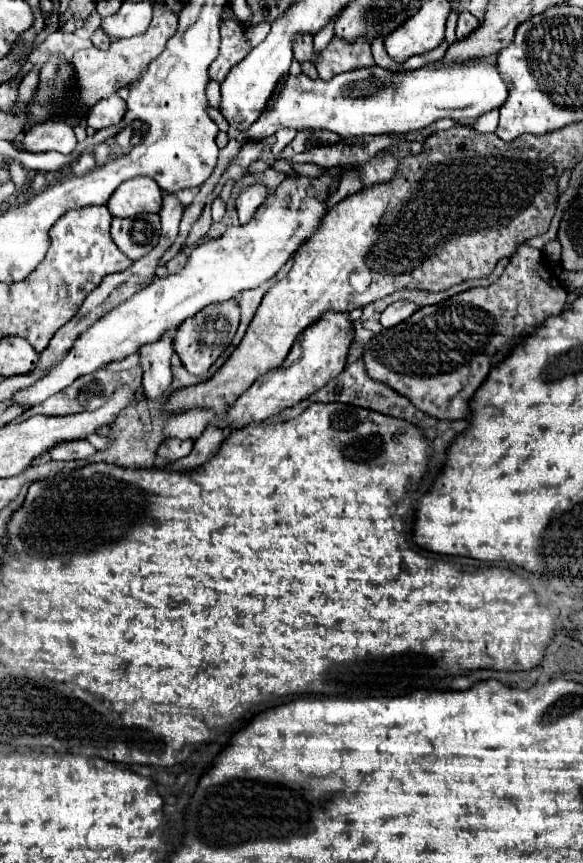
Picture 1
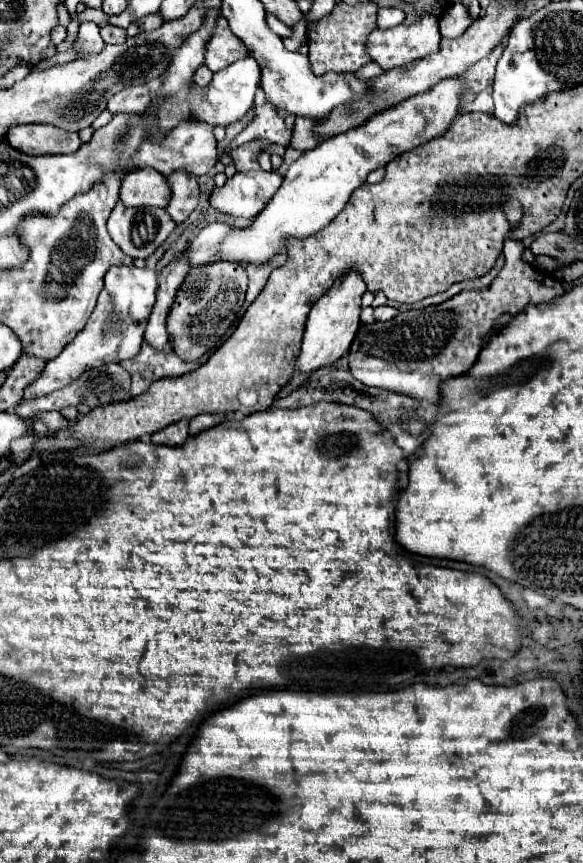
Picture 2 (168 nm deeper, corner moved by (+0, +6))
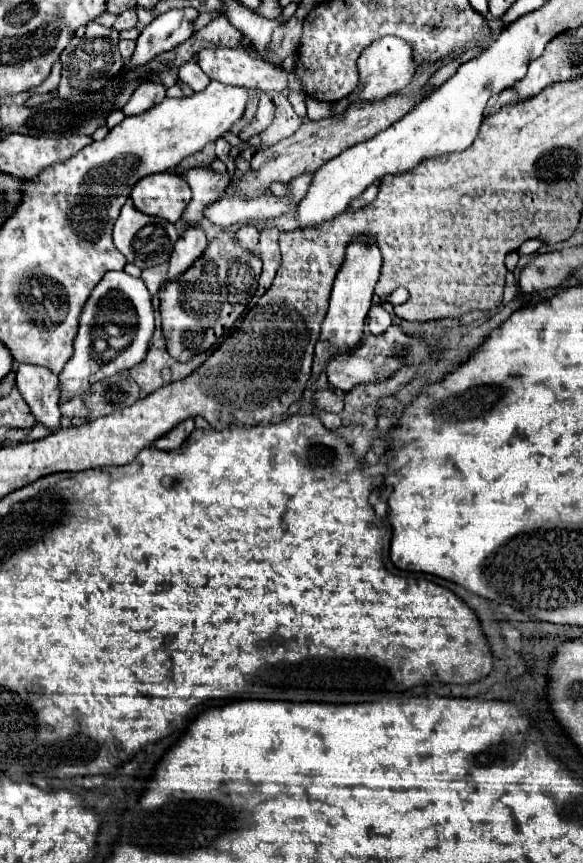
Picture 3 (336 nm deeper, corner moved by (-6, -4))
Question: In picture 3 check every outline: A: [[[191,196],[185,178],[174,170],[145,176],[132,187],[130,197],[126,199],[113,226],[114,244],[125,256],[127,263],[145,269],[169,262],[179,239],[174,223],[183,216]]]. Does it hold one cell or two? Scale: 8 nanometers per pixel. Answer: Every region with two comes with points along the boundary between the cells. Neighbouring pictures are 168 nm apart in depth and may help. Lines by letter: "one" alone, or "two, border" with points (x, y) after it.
A: two, border (130, 196), (135, 207), (141, 212), (163, 217), (173, 223)

